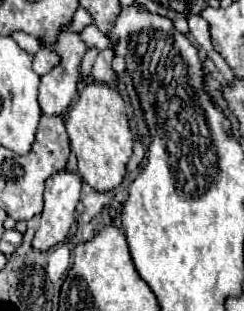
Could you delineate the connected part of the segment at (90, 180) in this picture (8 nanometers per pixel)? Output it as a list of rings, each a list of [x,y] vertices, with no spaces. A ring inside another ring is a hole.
[[[92,82],[80,92],[78,104],[72,104],[64,118],[72,150],[78,158],[78,172],[84,182],[96,192],[114,190],[126,176],[126,164],[134,146],[134,134],[128,122],[128,106],[122,96],[108,84]]]

